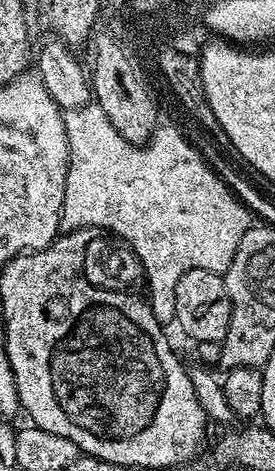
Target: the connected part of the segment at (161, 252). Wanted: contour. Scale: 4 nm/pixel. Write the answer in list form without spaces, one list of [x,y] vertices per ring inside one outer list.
[[[96,105],[65,111],[64,117],[65,128],[67,129],[67,145],[69,146],[69,168],[67,169],[67,185],[63,193],[60,230],[68,233],[78,231],[84,227],[90,229],[102,227],[100,229],[102,232],[112,233],[114,236],[125,240],[131,250],[136,253],[138,261],[141,262],[144,282],[149,282],[149,295],[147,294],[149,308],[152,309],[153,315],[161,324],[172,324],[177,318],[177,314],[175,313],[175,285],[179,285],[179,277],[183,277],[183,273],[187,273],[191,269],[207,269],[211,273],[224,276],[226,269],[231,265],[231,261],[239,249],[239,241],[243,241],[243,237],[250,229],[251,220],[249,220],[248,209],[229,192],[228,185],[217,176],[218,172],[213,167],[206,170],[202,166],[201,160],[199,160],[197,155],[194,155],[195,151],[189,150],[189,147],[186,147],[185,143],[181,142],[181,138],[177,136],[176,131],[161,131],[156,137],[156,142],[153,142],[150,146],[146,146],[128,143],[117,132],[115,125],[111,125],[111,121],[107,121],[107,113],[103,113],[103,109]]]

